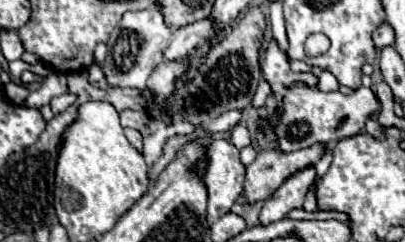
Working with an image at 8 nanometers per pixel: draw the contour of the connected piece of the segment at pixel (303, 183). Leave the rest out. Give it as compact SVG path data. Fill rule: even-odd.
M304 168L304 172L296 172L296 176L290 176L284 180L284 184L264 202L264 208L260 212L260 224L270 224L276 220L286 218L286 214L294 208L302 208L304 198L314 184L316 170Z

